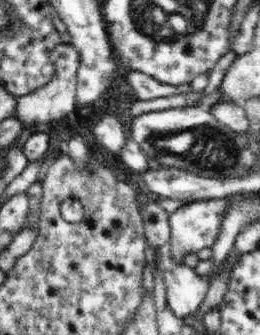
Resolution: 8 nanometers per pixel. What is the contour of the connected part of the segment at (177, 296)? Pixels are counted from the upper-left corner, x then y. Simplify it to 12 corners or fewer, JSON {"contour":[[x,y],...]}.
{"contour":[[163,249],[168,309],[180,319],[196,313],[213,278],[173,262]]}

